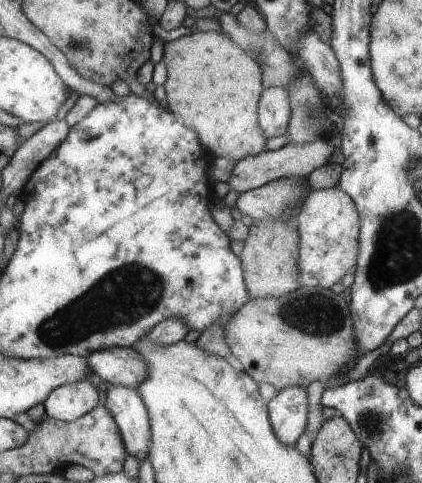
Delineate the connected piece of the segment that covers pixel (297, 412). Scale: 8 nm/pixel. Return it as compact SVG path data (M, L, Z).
M292 385L279 390L274 399L267 402L271 425L283 443L295 447L298 437L306 431L308 415L308 393L306 389Z

